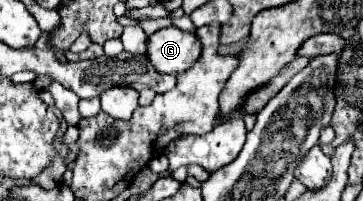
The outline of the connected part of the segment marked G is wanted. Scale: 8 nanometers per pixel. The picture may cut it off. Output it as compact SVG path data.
M168 26L148 38L148 58L162 74L182 74L200 58L202 44L194 32Z

